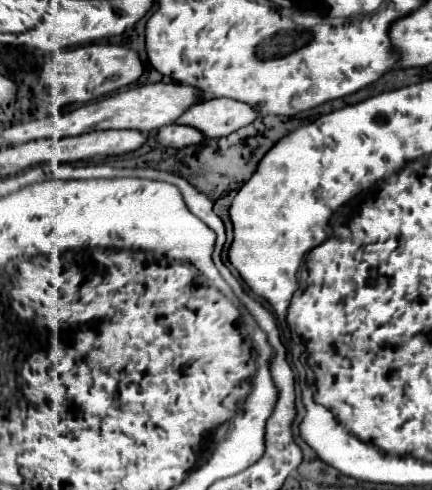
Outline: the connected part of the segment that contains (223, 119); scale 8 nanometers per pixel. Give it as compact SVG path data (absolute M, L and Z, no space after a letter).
M215 98L189 108L177 122L201 130L207 138L221 138L249 126L259 116L259 106L249 106L231 98Z

